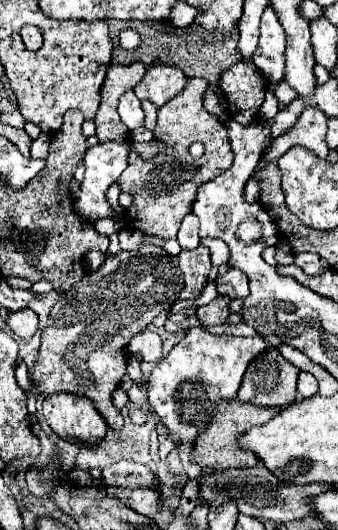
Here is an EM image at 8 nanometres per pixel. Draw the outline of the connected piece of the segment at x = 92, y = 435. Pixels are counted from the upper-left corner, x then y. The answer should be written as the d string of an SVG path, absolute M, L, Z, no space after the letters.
M63 391L51 395L43 401L43 415L57 435L79 437L83 443L99 443L107 431L105 419L97 415L97 407L85 395L65 395Z

